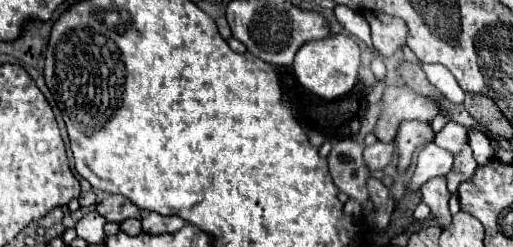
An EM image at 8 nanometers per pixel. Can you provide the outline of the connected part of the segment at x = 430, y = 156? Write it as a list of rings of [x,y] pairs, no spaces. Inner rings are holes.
[[[434,142],[424,146],[418,154],[414,176],[408,184],[408,190],[418,190],[426,180],[434,176],[446,176],[452,168],[452,154],[444,148],[438,148]]]

